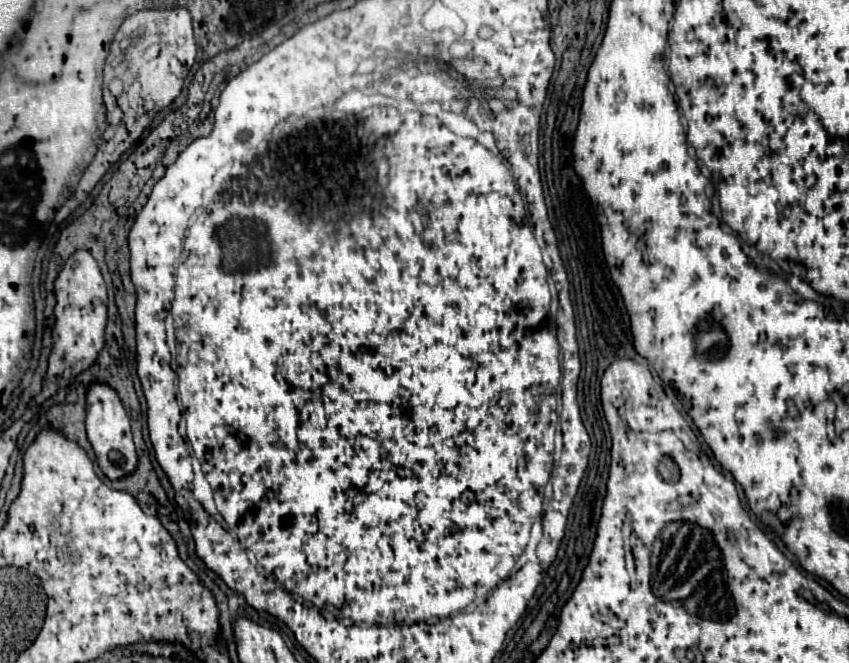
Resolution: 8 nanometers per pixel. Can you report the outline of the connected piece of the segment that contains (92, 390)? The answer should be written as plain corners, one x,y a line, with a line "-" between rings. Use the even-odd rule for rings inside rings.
94,382
88,388
86,394
86,432
88,432
88,440
96,452
96,460
100,470
110,478
122,478
130,472
134,472
136,468
136,448
132,442
132,432
130,432
130,420
128,414
116,394
114,388
110,388
108,384
102,382

